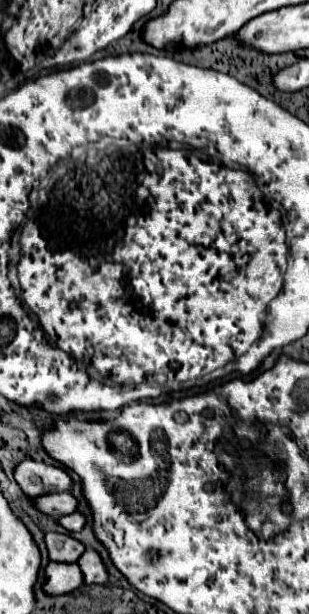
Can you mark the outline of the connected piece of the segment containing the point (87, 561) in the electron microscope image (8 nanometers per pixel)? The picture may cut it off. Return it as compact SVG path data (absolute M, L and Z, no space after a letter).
M87 549L79 559L77 565L83 573L83 581L85 585L93 585L93 583L105 583L107 581L107 571L105 565L101 563L99 555L93 549Z

